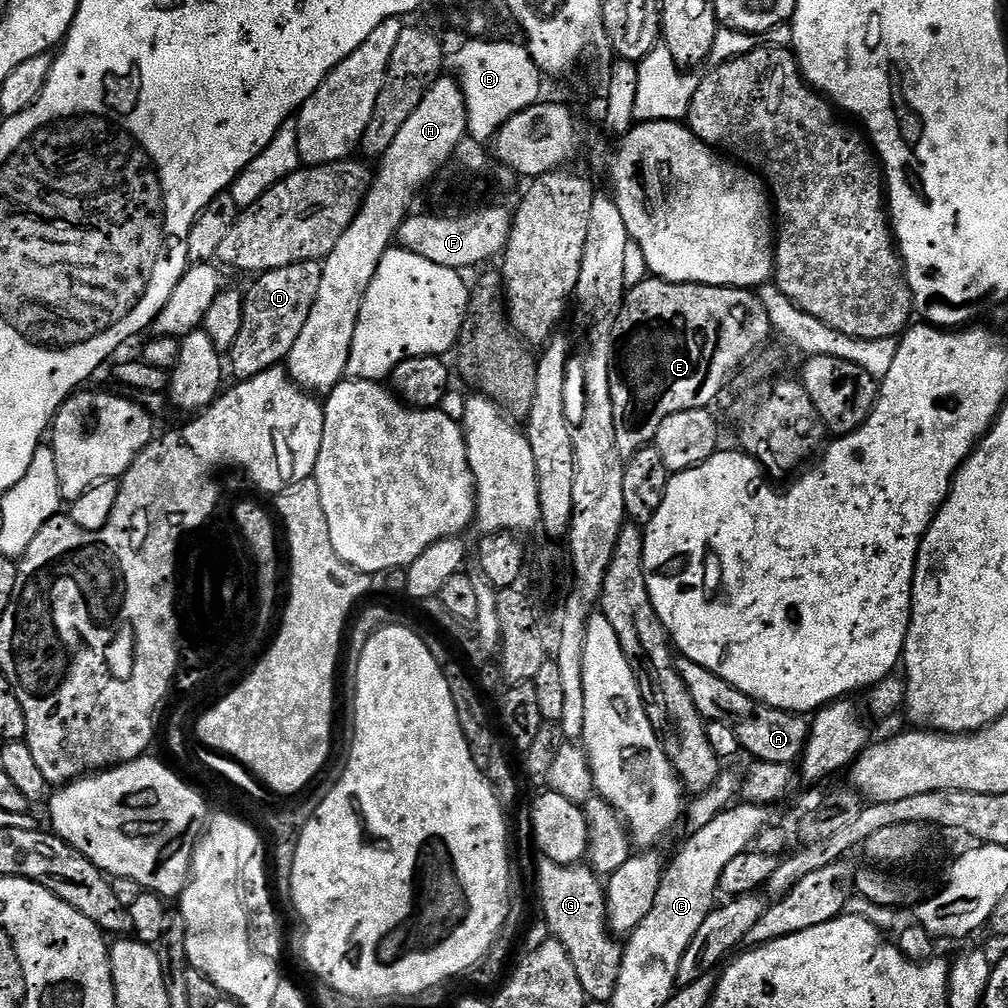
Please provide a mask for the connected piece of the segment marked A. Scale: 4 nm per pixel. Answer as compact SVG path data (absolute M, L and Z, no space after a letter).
M685 656L677 659L676 669L682 674L682 682L686 682L686 690L690 690L690 698L694 698L694 706L698 706L698 714L702 714L705 722L722 722L730 726L741 749L749 752L753 761L795 765L803 756L810 724L801 713L783 712L780 708L761 704Z

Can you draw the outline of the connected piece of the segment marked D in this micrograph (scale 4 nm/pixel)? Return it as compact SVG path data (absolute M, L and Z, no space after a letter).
M318 260L294 262L290 266L282 266L278 270L261 272L255 277L252 289L244 292L244 309L242 310L242 330L234 341L230 353L230 372L236 375L237 381L249 380L271 368L281 367L287 361L290 350L294 350L294 342L306 326L306 318L310 318L310 310L314 310L314 301L318 298L318 290L322 287L323 263Z

